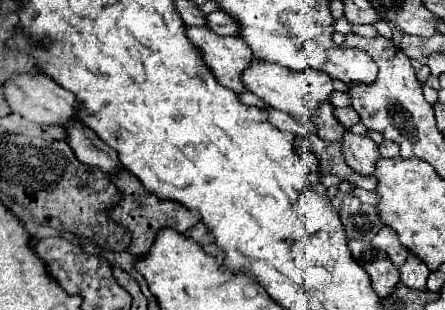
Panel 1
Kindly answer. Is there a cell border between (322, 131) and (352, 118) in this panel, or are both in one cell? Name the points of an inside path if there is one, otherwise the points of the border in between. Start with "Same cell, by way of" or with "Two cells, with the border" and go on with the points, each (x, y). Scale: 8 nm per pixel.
Two cells, with the border (335, 108), (334, 113), (336, 119), (338, 119), (338, 121), (342, 124), (342, 127), (345, 128), (345, 130)

